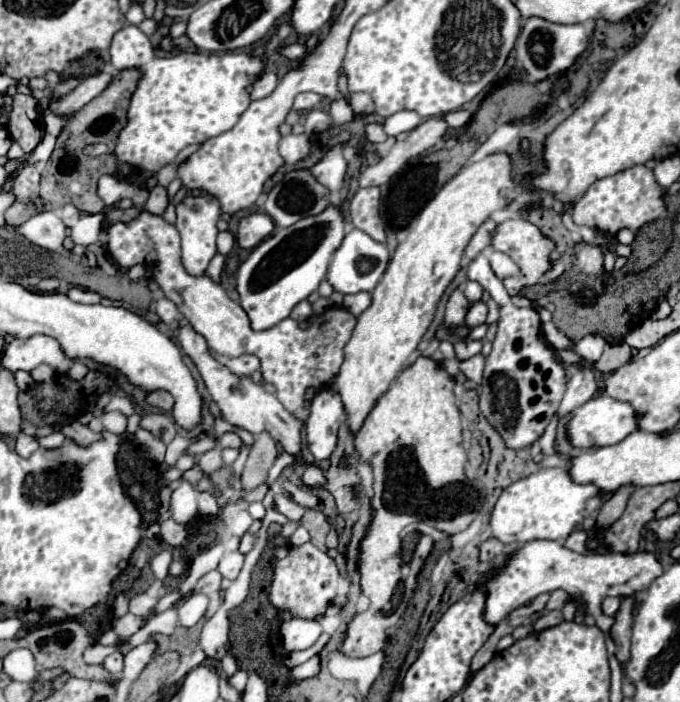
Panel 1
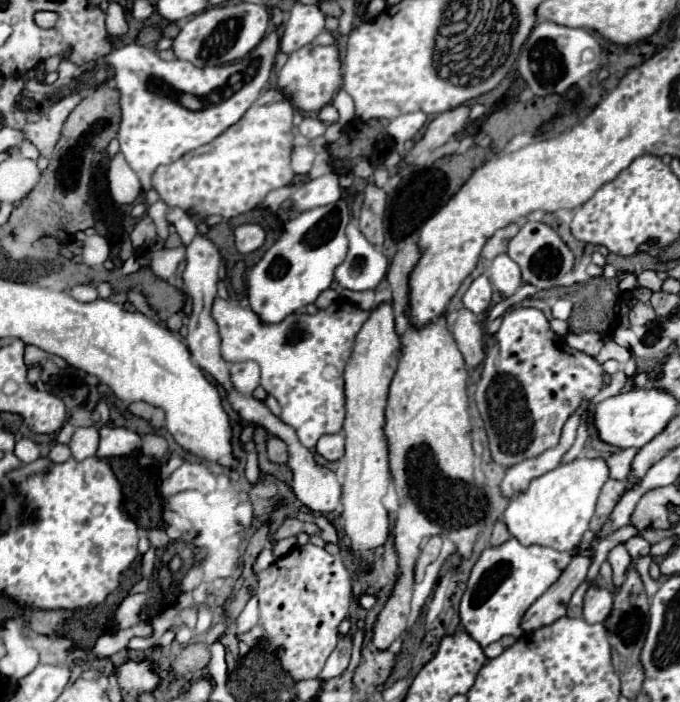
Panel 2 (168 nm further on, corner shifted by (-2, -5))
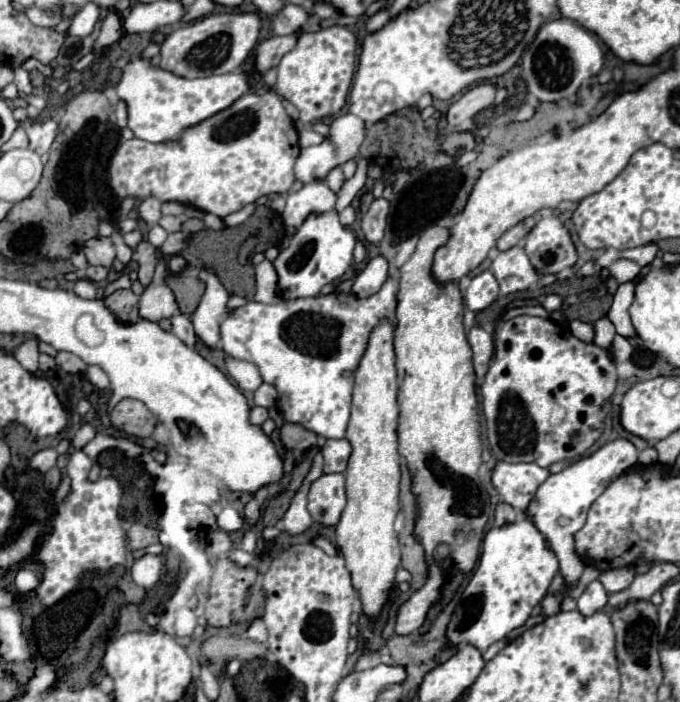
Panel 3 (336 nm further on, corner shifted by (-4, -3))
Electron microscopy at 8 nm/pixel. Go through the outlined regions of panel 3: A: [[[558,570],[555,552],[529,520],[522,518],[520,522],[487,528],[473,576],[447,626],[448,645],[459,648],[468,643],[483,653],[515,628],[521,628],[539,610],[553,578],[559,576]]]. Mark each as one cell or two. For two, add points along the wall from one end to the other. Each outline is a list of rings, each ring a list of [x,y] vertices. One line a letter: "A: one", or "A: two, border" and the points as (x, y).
A: one

